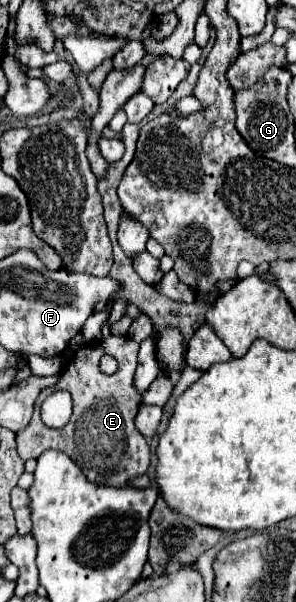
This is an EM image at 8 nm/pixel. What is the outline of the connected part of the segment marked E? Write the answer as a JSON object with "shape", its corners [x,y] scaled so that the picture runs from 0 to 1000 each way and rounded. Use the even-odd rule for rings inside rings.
{"shape":[[[372,556],[345,566],[277,573],[250,586],[236,603],[223,603],[223,610],[196,626],[196,636],[182,640],[182,646],[223,646],[243,656],[250,686],[230,706],[203,713],[169,713],[142,703],[135,669],[149,666],[149,656],[169,656],[169,646],[135,650],[115,669],[115,689],[101,703],[54,719],[61,756],[81,766],[128,762],[155,746],[209,749],[236,762],[250,756],[250,766],[277,779],[277,786],[311,802],[331,802],[331,806],[412,809],[412,806],[432,806],[446,792],[486,789],[507,772],[507,739],[453,706],[466,673],[480,669],[480,656],[453,650],[459,610],[466,610],[466,570],[453,570],[453,563],[439,563],[432,556],[405,556],[405,560]],[[345,590],[378,590],[399,596],[405,610],[385,623],[351,623],[338,616]],[[338,782],[351,782],[351,792],[338,792]]]}

